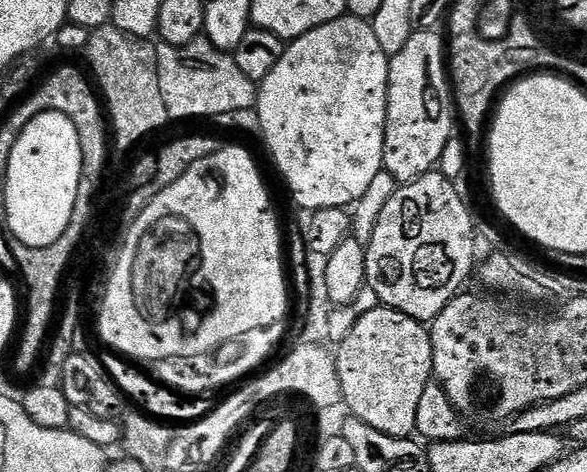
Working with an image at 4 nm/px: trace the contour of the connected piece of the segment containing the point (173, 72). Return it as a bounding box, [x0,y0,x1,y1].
[157,40,258,120]

